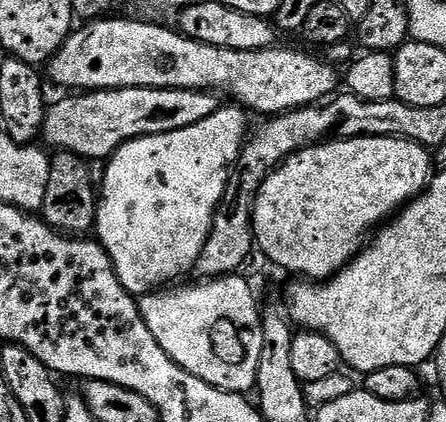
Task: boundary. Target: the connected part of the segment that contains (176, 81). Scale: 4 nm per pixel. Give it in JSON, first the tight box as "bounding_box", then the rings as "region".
{"bounding_box":[49,18,341,118],"region":[[[96,18],[83,26],[87,28],[74,29],[74,39],[79,39],[75,48],[71,48],[70,43],[63,44],[49,61],[53,83],[67,88],[63,90],[218,90],[220,93],[228,92],[236,105],[252,113],[260,112],[263,118],[326,101],[341,84],[340,73],[338,76],[335,73],[338,71],[326,59],[318,60],[295,48],[274,46],[242,52],[193,40],[175,28],[162,28],[159,24],[146,24],[143,20],[111,19]]]}

